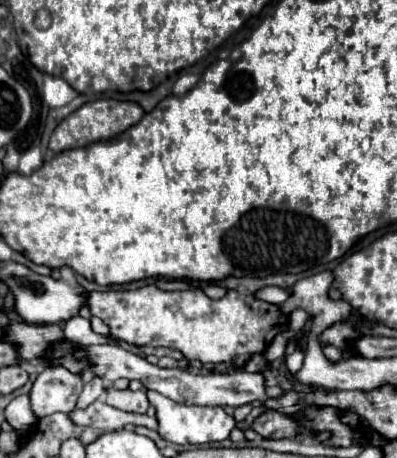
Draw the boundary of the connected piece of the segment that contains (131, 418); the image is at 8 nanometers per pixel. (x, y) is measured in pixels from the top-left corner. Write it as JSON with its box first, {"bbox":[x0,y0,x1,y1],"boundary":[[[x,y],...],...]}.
{"bbox":[67,401,157,433],"boundary":[[[95,401],[85,409],[73,409],[67,413],[67,417],[81,427],[93,427],[95,431],[106,433],[109,431],[119,431],[133,423],[133,425],[145,425],[149,429],[157,429],[157,419],[149,415],[135,415],[135,413],[125,413],[119,411],[103,401]]]}

